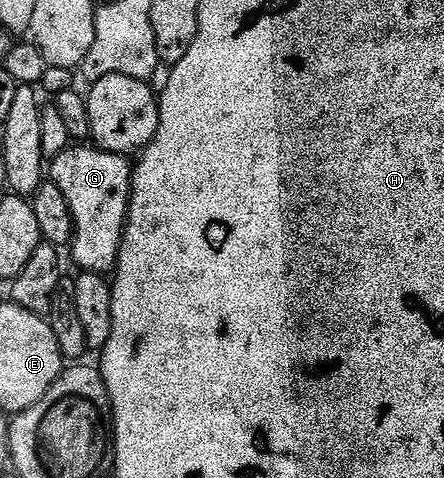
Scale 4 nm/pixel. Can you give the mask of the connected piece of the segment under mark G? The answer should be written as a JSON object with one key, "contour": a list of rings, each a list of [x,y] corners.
{"contour":[[[70,146],[64,148],[58,156],[51,161],[51,172],[53,168],[53,176],[51,176],[52,183],[59,186],[59,190],[66,199],[67,206],[73,215],[73,239],[71,241],[71,249],[73,248],[73,260],[78,264],[78,269],[81,272],[99,272],[102,274],[109,274],[117,267],[117,255],[121,249],[121,236],[125,232],[125,217],[129,214],[129,193],[133,187],[133,170],[134,165],[128,164],[126,157],[119,152],[105,152],[102,148],[96,146]]]}

